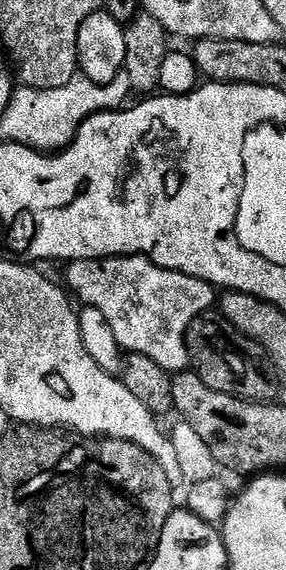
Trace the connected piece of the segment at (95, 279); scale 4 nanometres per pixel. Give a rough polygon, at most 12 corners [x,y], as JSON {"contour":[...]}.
{"contour":[[143,255],[75,259],[68,290],[170,373],[215,288]]}

